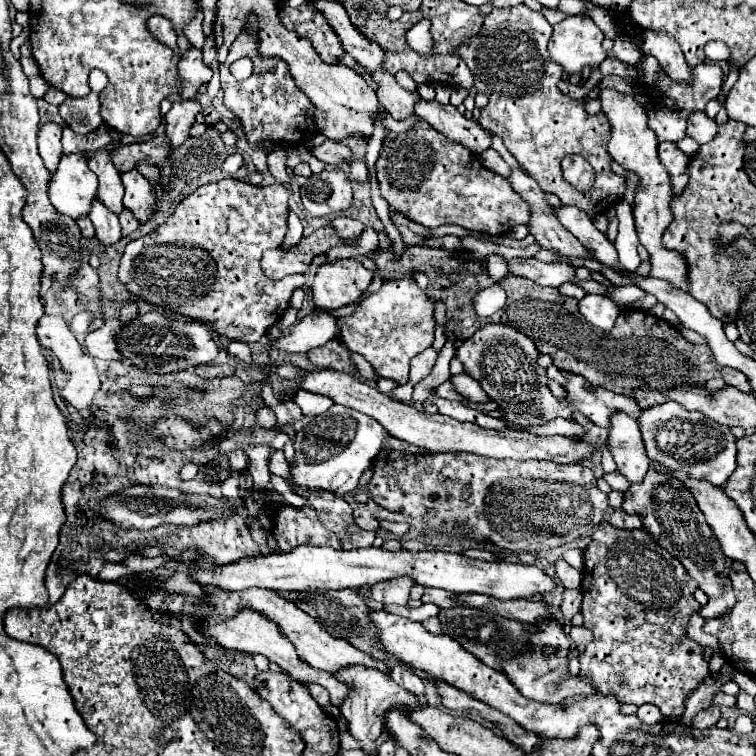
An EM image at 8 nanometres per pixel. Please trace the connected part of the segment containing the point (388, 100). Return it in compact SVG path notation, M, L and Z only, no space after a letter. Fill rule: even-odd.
M361 67L361 71L367 71L373 79L373 83L377 85L375 93L377 99L381 103L381 107L393 117L393 119L407 119L413 115L413 107L419 101L419 93L409 93L405 91L393 75L383 73L383 71L369 71L365 67Z

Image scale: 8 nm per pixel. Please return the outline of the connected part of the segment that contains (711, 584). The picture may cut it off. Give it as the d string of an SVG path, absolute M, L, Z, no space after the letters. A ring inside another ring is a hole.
M649 467L643 483L631 485L625 493L625 501L621 503L623 511L643 517L643 529L655 539L655 543L669 551L675 559L679 559L689 573L691 579L699 585L699 589L705 591L709 597L709 603L699 611L703 619L713 619L715 615L723 615L723 611L731 609L735 605L735 595L731 591L731 559L721 551L719 541L713 541L713 531L707 525L703 513L699 511L695 499L689 495L687 487L679 483L679 479L669 479L669 475L663 475Z

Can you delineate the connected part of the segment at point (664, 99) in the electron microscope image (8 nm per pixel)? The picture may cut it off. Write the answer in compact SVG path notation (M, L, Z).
M707 63L695 65L695 67L691 67L691 75L693 75L691 83L679 83L679 81L673 81L667 73L663 73L659 77L655 77L653 87L647 89L649 127L655 131L659 141L681 141L685 137L687 117L695 111L705 111L707 101L711 101L719 95L723 81L725 81L723 69L719 65L707 65Z

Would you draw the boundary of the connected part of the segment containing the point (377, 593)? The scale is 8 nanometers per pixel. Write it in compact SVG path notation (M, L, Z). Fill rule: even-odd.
M395 579L391 583L377 583L375 587L371 587L371 597L379 603L407 605L411 587L413 587L411 579Z

